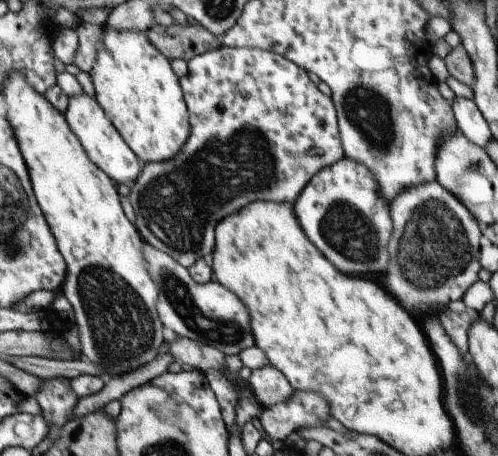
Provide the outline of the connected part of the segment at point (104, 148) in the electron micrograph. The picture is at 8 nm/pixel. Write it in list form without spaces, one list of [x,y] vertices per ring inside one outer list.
[[[84,91],[81,94],[69,96],[68,107],[65,111],[67,123],[72,132],[80,139],[88,158],[99,166],[118,186],[122,183],[131,186],[141,173],[138,157],[124,142],[122,135],[110,122],[102,107],[93,96]]]

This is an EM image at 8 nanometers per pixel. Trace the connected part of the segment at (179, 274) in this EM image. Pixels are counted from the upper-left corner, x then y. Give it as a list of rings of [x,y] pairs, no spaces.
[[[145,240],[141,249],[146,270],[158,289],[156,310],[163,326],[173,330],[178,337],[213,346],[225,356],[238,354],[255,345],[250,328],[250,313],[232,291],[216,280],[204,284],[194,282],[189,270],[180,262]]]

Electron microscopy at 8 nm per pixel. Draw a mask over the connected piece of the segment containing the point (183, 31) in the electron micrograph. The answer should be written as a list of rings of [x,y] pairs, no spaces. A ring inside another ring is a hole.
[[[191,21],[185,25],[174,22],[170,26],[154,22],[146,33],[150,42],[170,61],[189,61],[192,57],[222,46],[220,38],[201,24]]]

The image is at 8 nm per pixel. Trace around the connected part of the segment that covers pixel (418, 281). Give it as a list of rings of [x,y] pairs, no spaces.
[[[436,179],[430,182],[425,182],[420,185],[409,186],[408,189],[402,189],[397,197],[393,198],[389,206],[389,215],[393,222],[393,229],[389,240],[389,253],[390,258],[386,272],[382,274],[384,284],[388,288],[388,292],[410,313],[413,314],[417,311],[426,312],[428,316],[438,315],[442,310],[448,308],[448,304],[452,300],[462,299],[466,291],[479,280],[478,272],[480,272],[480,244],[481,242],[481,229],[482,226],[477,221],[477,218],[458,200],[451,192],[448,192]]]

